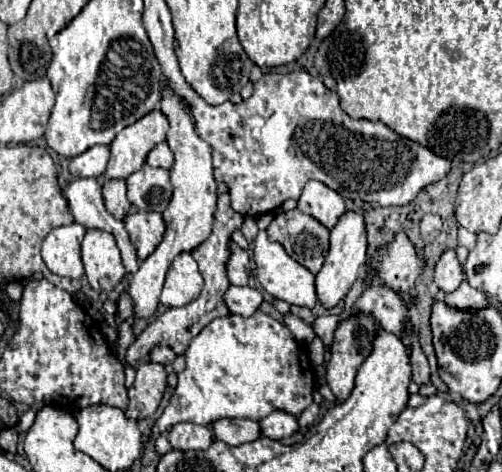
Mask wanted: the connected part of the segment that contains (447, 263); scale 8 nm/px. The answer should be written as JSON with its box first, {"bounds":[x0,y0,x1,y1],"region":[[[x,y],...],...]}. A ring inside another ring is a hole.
{"bounds":[435,248,465,292],"region":[[[453,248],[443,250],[443,254],[435,266],[435,284],[443,292],[453,292],[455,288],[459,288],[463,278],[465,278],[465,274],[463,274],[461,264],[457,262],[455,250]]]}

